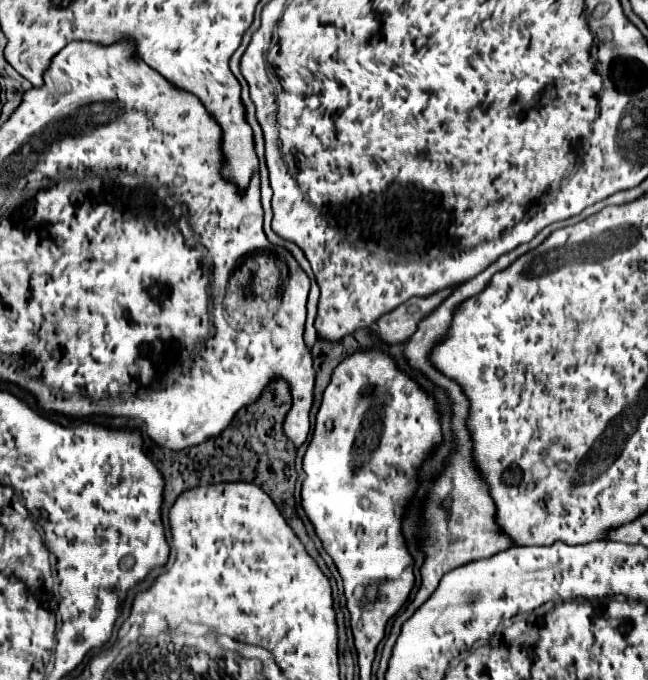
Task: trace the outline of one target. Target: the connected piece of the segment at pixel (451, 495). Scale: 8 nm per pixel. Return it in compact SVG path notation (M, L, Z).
M464 425L458 427L454 439L456 445L460 445L460 453L448 459L446 471L432 485L424 505L424 519L426 519L428 533L422 537L422 549L426 553L426 559L420 571L422 585L416 593L412 609L422 605L436 591L442 575L446 575L448 571L462 567L470 561L492 557L500 551L516 547L516 541L508 533L504 533L496 523L496 513L494 513L496 505L492 503L494 499L490 497L490 487L486 487L484 479L480 479L480 471L472 459L472 451L468 451L466 447Z

